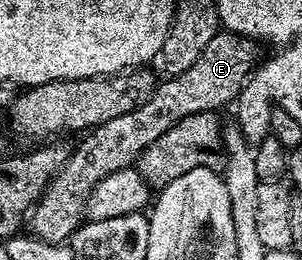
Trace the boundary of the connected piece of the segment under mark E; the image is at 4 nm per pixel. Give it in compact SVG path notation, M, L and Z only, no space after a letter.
M220 29L213 40L205 44L205 52L201 52L201 56L197 56L185 72L171 74L168 82L160 81L145 104L84 133L80 137L83 139L79 147L68 153L67 163L56 172L35 203L29 215L30 233L46 242L66 243L74 231L84 224L87 197L101 179L118 170L134 167L143 150L149 148L157 136L165 136L173 124L185 120L185 116L206 110L219 112L222 106L230 102L232 105L238 99L240 90L247 85L249 75L261 58L255 46L258 46L256 39Z

